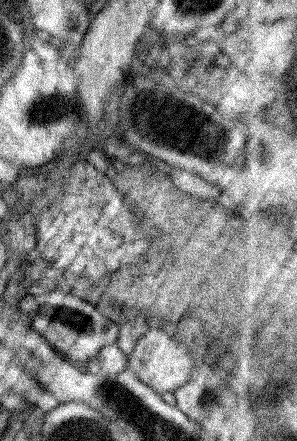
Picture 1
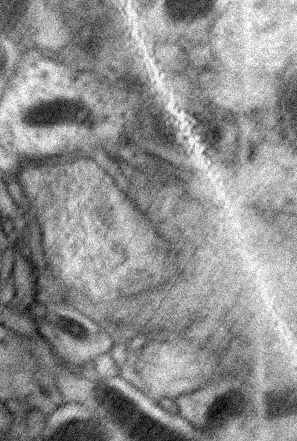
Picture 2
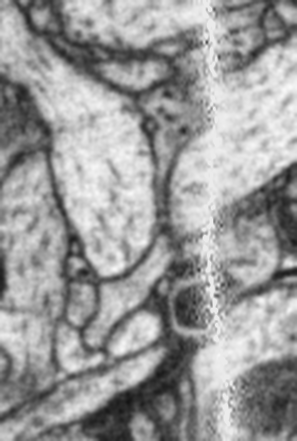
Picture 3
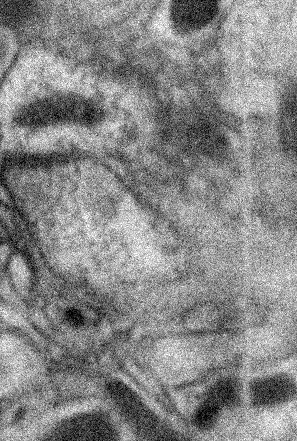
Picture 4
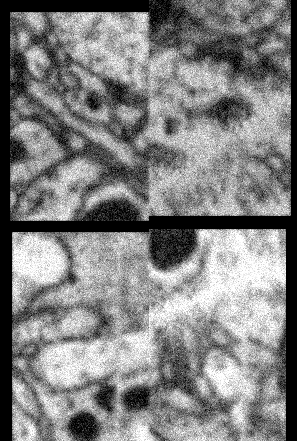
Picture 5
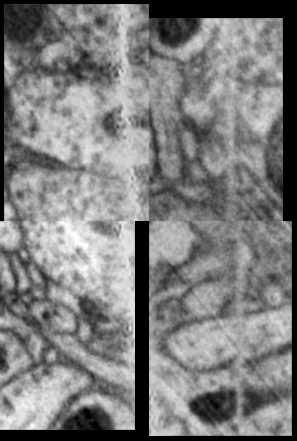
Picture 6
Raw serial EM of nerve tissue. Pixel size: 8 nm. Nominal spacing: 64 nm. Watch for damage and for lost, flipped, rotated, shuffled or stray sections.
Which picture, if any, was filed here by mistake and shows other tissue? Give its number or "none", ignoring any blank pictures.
3

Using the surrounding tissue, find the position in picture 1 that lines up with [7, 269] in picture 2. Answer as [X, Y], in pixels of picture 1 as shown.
[0, 264]

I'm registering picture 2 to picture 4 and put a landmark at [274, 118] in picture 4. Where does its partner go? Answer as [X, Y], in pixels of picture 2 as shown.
[273, 114]

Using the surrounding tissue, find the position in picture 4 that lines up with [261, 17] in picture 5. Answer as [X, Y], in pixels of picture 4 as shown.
[128, 18]

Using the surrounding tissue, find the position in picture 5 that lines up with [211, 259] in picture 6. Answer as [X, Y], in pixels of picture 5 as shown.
[89, 280]

